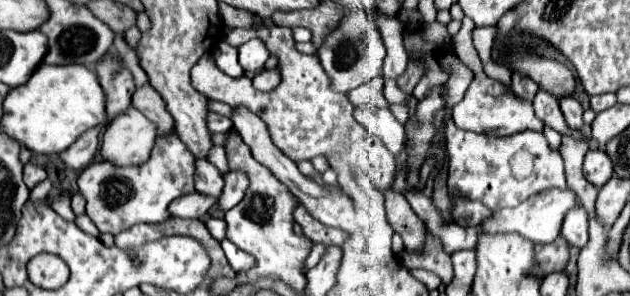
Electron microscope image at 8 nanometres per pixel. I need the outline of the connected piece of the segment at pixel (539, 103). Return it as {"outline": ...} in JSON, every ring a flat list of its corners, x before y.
{"outline":[[539,91,539,93,535,95,533,107,535,107,535,115,537,115,547,127,555,129,557,133,567,135,567,137,573,137,573,139,585,139,585,137,589,137,587,133,577,131,577,129,571,129,571,127,565,123,563,113,561,113,561,109,559,109,559,101,555,101,555,97,549,97,549,93]]}

